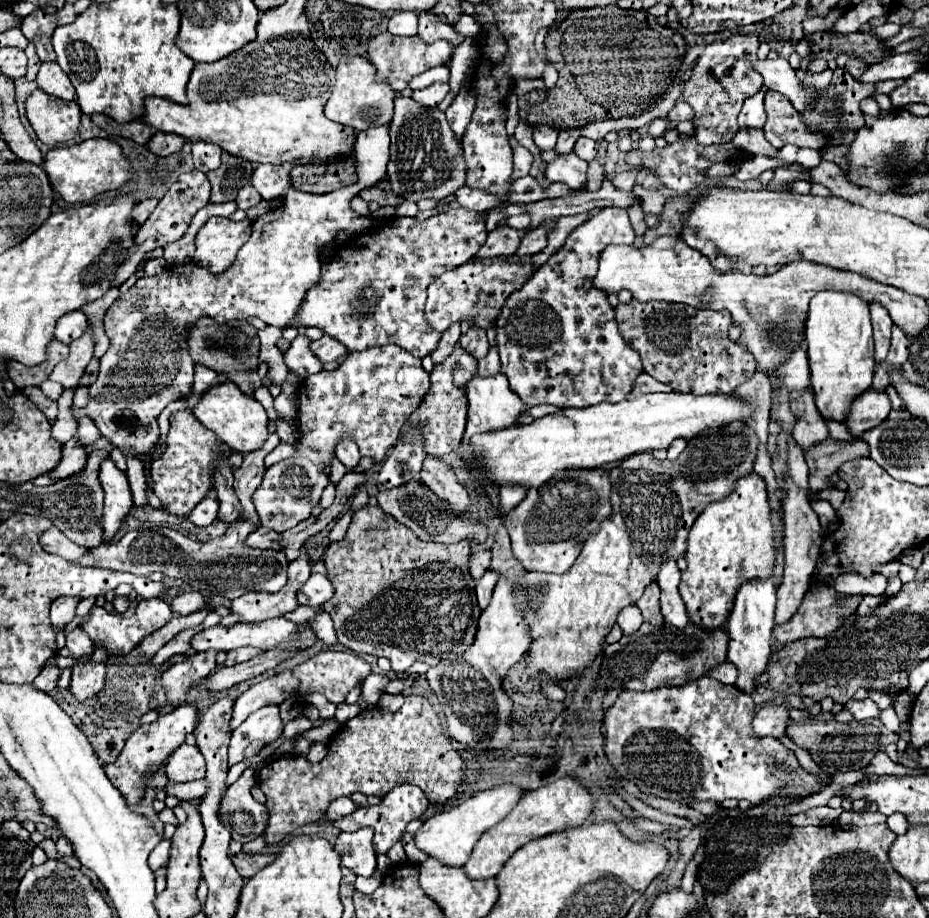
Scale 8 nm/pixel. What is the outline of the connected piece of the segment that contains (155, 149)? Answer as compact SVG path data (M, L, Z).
M153 129L153 135L151 139L147 141L147 147L151 153L155 153L157 157L167 157L171 153L177 153L181 147L183 147L185 139L179 137L179 135L173 135L173 133L163 133L163 131L157 131Z

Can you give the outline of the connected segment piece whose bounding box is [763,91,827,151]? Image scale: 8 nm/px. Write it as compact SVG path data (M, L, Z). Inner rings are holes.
M769 91L765 95L765 111L765 139L775 149L781 149L785 143L793 143L797 147L811 147L815 151L821 151L827 145L827 137L819 131L809 131L789 99L779 95L777 91Z

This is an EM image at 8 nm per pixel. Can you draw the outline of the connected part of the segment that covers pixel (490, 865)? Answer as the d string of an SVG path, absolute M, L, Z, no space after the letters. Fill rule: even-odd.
M563 777L547 787L541 787L539 791L525 793L519 799L519 803L509 811L509 815L495 827L491 827L491 831L485 831L483 837L477 841L469 861L463 865L463 871L467 871L465 875L469 879L495 877L497 871L505 865L505 861L525 843L583 825L593 811L593 803L595 801L591 793L585 787L581 787L573 777Z

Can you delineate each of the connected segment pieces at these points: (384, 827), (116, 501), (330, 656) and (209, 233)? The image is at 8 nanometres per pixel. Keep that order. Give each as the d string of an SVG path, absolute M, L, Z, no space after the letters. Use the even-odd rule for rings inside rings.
M399 785L395 787L393 791L389 791L385 795L385 799L379 803L379 805L369 805L369 807L359 807L353 811L353 815L349 817L341 817L337 821L329 821L333 827L337 827L339 831L357 831L361 827L373 827L375 829L375 837L373 837L373 847L377 853L387 853L387 849L399 841L399 837L403 835L405 827L409 821L413 819L419 819L425 809L429 805L429 799L425 797L425 793L415 787L415 785Z
M103 459L101 469L99 469L99 481L105 491L105 507L103 507L103 543L109 545L123 525L125 517L129 515L133 507L131 499L131 489L127 483L127 477L123 471L115 467L113 461Z
M321 651L315 657L311 657L309 661L305 661L303 665L293 669L295 677L299 679L299 689L303 693L307 691L319 691L323 693L331 703L339 705L345 701L347 693L359 685L361 677L367 677L371 673L371 665L367 661L363 661L361 657L353 655L353 653L343 653L343 651Z
M223 217L209 219L199 231L195 245L195 261L207 271L219 275L231 267L237 251L247 243L251 235L251 221L243 219L239 223Z

